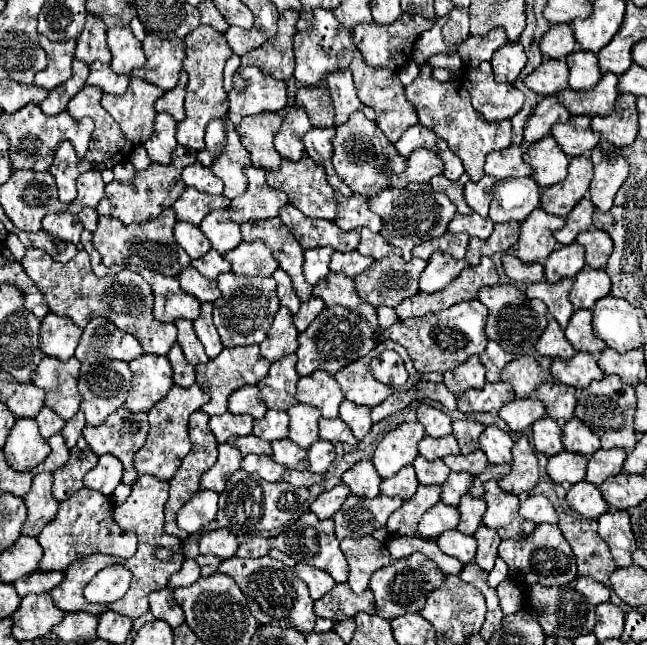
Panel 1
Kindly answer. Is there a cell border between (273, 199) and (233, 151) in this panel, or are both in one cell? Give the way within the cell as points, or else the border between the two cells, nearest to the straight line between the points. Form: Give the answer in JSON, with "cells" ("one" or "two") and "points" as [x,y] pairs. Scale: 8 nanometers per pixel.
{"cells":"two","points":[[230,200],[245,194],[245,191],[248,189],[248,181],[244,170],[252,165]]}

